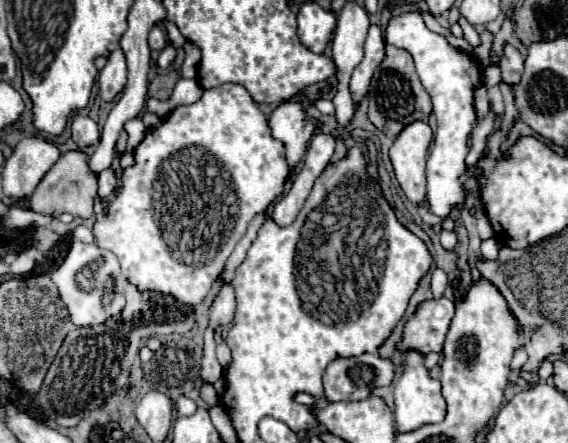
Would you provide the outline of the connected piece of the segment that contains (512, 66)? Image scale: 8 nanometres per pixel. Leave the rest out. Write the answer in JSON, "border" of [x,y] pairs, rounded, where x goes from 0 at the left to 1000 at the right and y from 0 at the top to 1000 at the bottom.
{"border":[[[889,97],[879,151],[886,160],[886,183],[896,192],[907,192],[907,187],[914,187],[917,165],[921,165],[921,124],[903,102]]]}

